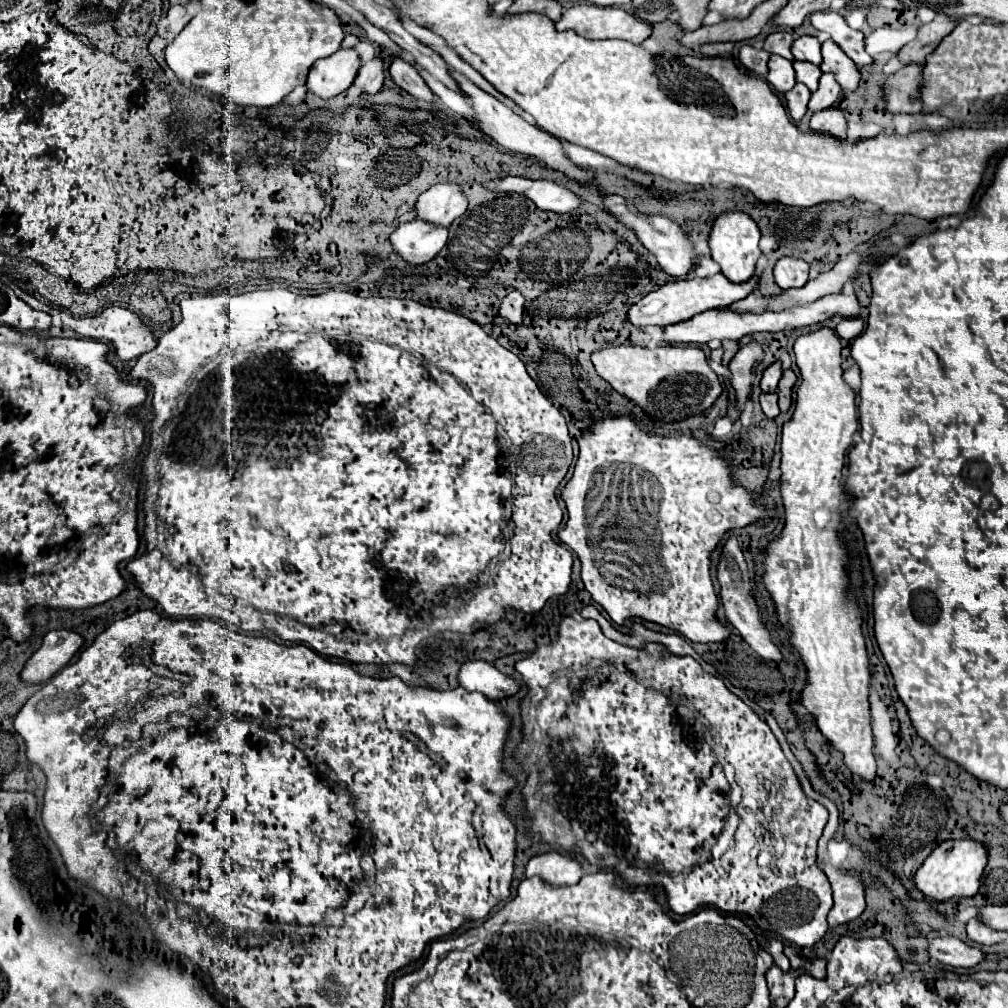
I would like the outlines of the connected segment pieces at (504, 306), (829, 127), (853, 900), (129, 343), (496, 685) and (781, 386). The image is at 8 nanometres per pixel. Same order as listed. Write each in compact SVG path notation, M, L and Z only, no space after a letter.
M512 290L506 294L506 298L500 304L498 314L506 318L510 324L520 324L522 322L522 312L524 312L524 298L520 296L518 290Z
M830 106L822 112L812 114L810 118L810 128L818 130L818 132L830 132L838 138L846 138L846 116L844 110L840 110L838 106Z
M800 778L800 784L802 784L802 790L806 792L808 798L820 802L830 812L828 824L824 828L824 834L822 834L820 842L818 842L818 868L828 876L832 892L834 892L834 906L828 914L828 924L830 924L830 928L836 928L836 926L842 926L850 920L856 920L864 912L864 906L866 906L864 904L864 888L862 888L858 878L848 876L846 872L836 872L828 864L826 844L834 836L834 832L838 830L838 810L834 806L834 802L830 802L826 796L814 792L806 778Z
M108 306L104 308L100 314L96 316L86 316L86 318L72 318L70 316L70 328L82 336L82 338L90 338L90 340L100 340L100 342L110 342L116 356L122 360L122 362L128 362L128 360L134 360L138 356L142 356L144 352L148 352L154 344L156 344L156 338L154 334L142 324L142 320L126 310L126 308L120 308L120 306Z
M468 660L460 666L458 684L468 692L482 692L490 700L512 696L520 690L520 682L498 672L490 662Z
M784 370L780 382L778 382L778 406L782 412L788 412L792 402L792 386L796 382L796 374L792 370Z

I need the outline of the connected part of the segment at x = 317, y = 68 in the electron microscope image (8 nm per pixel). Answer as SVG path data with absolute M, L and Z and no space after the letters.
M344 50L330 54L328 58L318 60L308 74L306 88L308 94L314 94L322 100L330 100L342 94L354 80L360 66L360 58L356 50Z

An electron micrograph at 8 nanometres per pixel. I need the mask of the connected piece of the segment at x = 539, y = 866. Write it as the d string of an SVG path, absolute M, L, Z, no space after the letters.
M546 852L530 858L526 864L526 876L540 876L548 886L570 886L576 884L584 872L574 858L560 852Z

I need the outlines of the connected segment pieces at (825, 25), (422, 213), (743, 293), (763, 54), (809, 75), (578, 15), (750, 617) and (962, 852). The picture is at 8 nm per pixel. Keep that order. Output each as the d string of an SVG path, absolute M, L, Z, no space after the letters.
M814 12L814 16L810 16L810 22L816 30L826 32L860 68L862 66L870 66L874 60L872 56L866 52L864 48L864 36L858 30L852 30L846 20L836 14L836 12Z
M436 184L420 194L414 204L416 218L434 228L450 228L450 224L466 212L466 198L456 184Z
M716 274L712 278L668 280L664 286L646 294L640 302L630 306L628 322L644 328L644 326L668 326L668 324L676 324L676 322L682 322L682 320L690 320L690 316L696 316L700 312L720 308L720 306L728 306L736 300L746 298L754 290L754 284L756 284L756 278L746 282L746 284L734 284L734 282L726 280L724 274Z
M748 44L740 48L740 56L738 56L740 64L750 74L760 76L760 78L764 78L768 74L768 58L770 58L770 54L766 50L756 50L756 48L748 46Z
M794 62L794 70L796 70L796 80L806 84L810 88L810 92L814 92L818 88L818 78L822 74L822 70L810 62Z
M578 4L568 8L556 22L556 30L574 30L588 40L618 38L632 44L642 44L650 36L650 26L626 10L594 8L592 4Z
M730 536L730 538L724 542L716 570L718 570L718 584L720 584L720 602L722 602L722 606L724 606L724 612L726 612L728 622L740 632L740 636L746 640L746 644L748 644L754 652L758 652L762 658L768 658L768 660L782 660L782 654L780 654L780 650L776 648L776 644L772 642L770 632L762 626L762 622L760 622L760 618L758 618L758 606L756 606L754 596L752 596L752 586L750 586L748 568L746 568L742 550L738 548L738 542L736 542L734 536Z
M946 840L934 848L934 852L922 862L914 874L914 886L922 896L942 902L948 898L974 896L980 888L980 876L986 866L986 848L976 840Z

